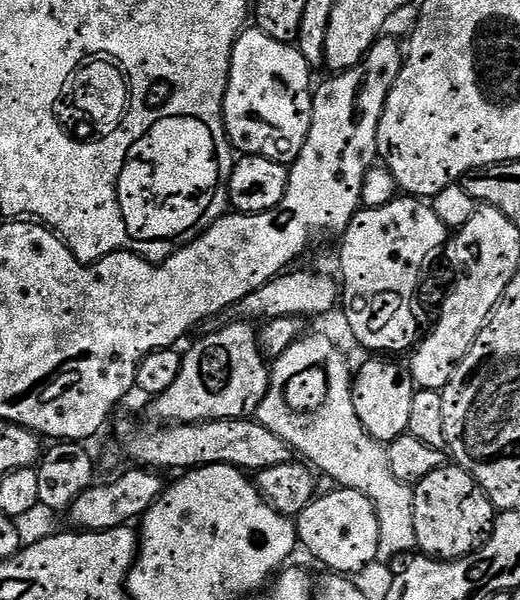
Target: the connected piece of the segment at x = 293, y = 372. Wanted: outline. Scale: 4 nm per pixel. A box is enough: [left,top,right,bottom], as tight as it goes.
[256,336,416,560]

